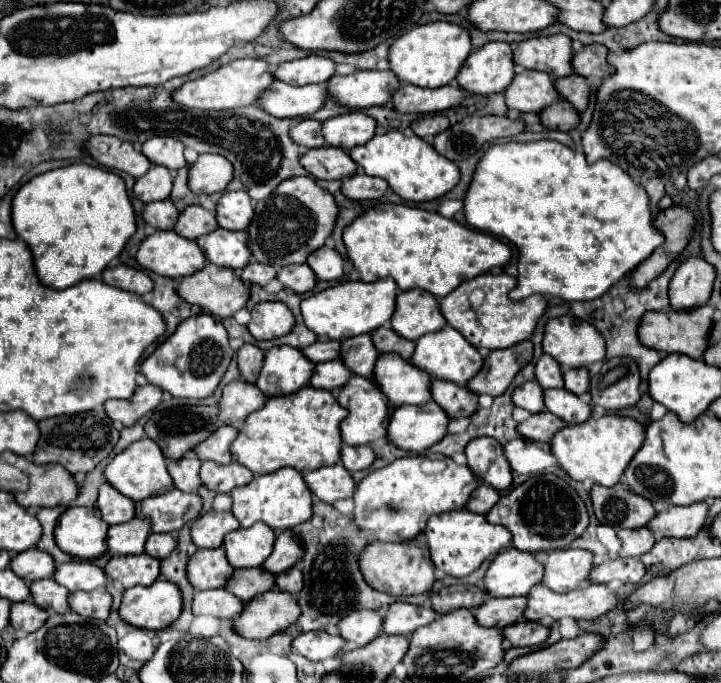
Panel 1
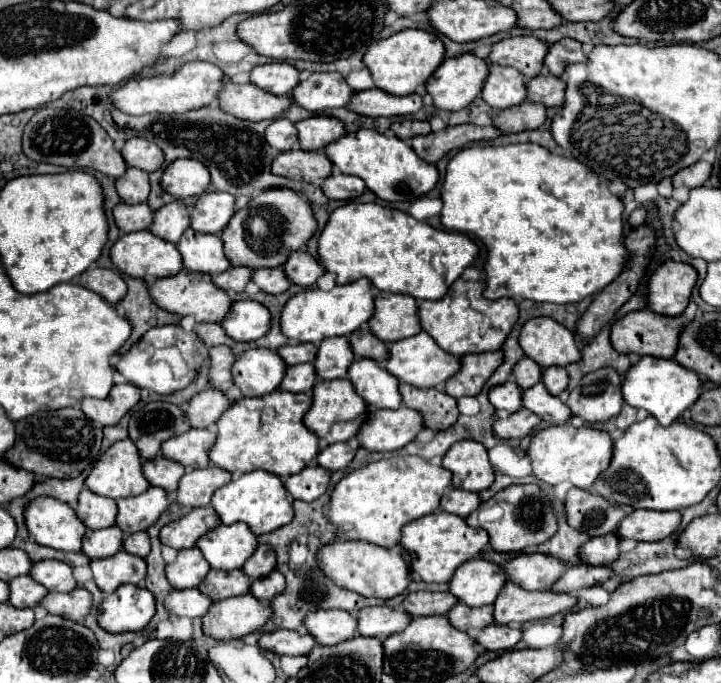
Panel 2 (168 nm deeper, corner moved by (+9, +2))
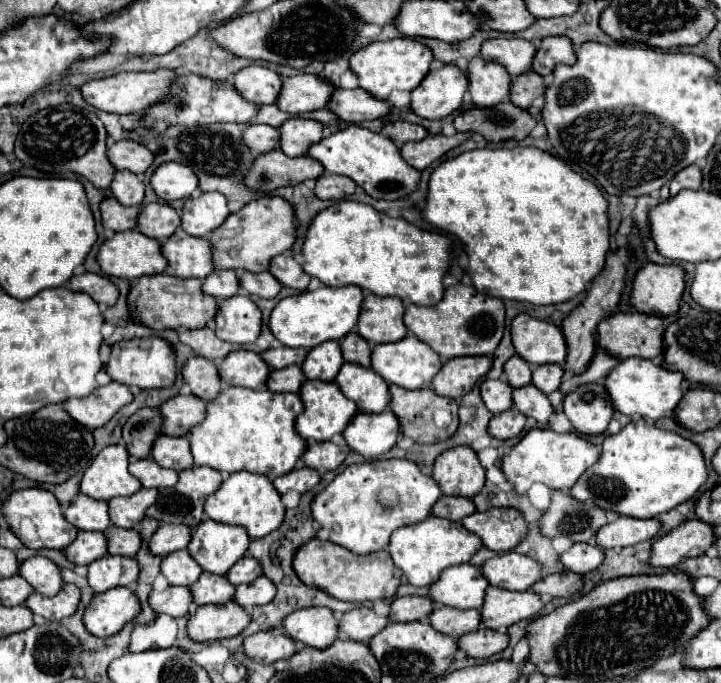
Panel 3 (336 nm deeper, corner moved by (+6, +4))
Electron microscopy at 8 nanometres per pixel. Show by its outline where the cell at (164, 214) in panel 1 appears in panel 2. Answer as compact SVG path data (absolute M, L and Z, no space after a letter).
M141 202L141 204L117 204L113 208L113 216L115 216L115 224L123 230L123 232L135 232L135 230L147 230L153 222L153 210L149 208L149 204Z

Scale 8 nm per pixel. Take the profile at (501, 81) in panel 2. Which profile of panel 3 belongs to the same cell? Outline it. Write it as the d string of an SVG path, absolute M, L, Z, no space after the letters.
M480 56L472 58L466 68L468 92L474 106L494 106L506 100L510 94L510 82L506 68L496 62L486 62Z

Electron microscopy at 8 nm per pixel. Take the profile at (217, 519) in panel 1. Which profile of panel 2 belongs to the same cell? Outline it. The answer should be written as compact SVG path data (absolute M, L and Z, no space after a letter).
M211 506L191 510L183 518L167 524L161 530L161 542L167 546L173 546L177 550L193 548L197 544L197 538L207 534L207 530L217 528L221 520L217 518L217 512Z

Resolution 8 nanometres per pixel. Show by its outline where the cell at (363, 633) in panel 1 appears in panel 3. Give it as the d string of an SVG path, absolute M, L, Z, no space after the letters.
M302 608L284 618L284 632L306 646L328 648L338 636L338 620L328 608Z

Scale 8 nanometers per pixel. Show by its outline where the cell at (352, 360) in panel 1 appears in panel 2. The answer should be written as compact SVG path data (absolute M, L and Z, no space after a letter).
M325 338L325 342L319 344L319 352L313 364L323 380L335 380L347 378L347 370L353 360L353 350L349 350L347 338Z

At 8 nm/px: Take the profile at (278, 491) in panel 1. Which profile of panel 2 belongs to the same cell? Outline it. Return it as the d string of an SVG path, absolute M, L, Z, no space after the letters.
M255 470L253 474L241 474L235 476L227 486L219 488L213 498L211 506L219 514L223 524L235 524L235 522L247 522L249 528L259 536L265 532L273 532L285 524L289 524L295 516L293 502L289 498L289 492L283 488L281 478L277 474L265 474L263 470Z

